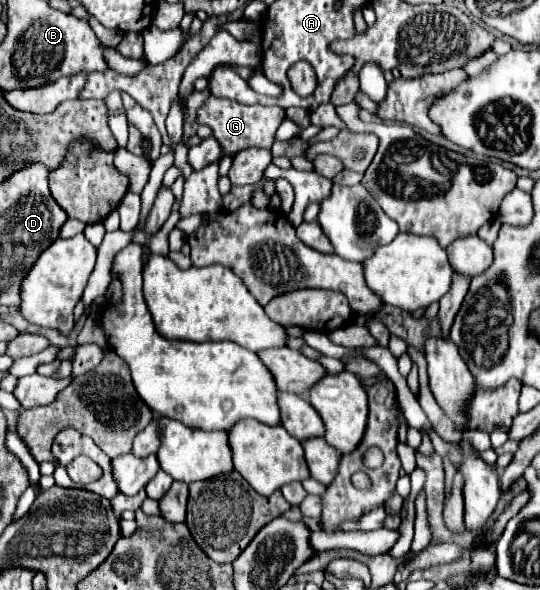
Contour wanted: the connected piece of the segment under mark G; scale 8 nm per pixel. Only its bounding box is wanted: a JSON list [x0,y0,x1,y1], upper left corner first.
[197,97,285,157]

